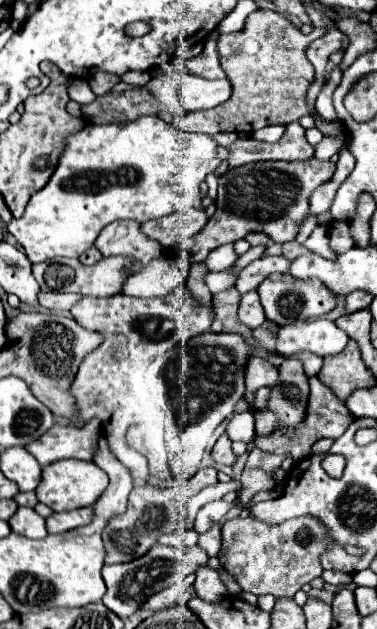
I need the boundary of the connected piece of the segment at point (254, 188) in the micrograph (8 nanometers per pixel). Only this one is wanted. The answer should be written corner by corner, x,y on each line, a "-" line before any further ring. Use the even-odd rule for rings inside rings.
316,158
302,162
256,162
232,168
218,176
216,214
208,224
186,242
178,244
178,252
188,262
202,262
210,250
242,240
250,232
264,232
274,242
288,242
296,238
298,226
308,216
310,194
334,176
336,164

